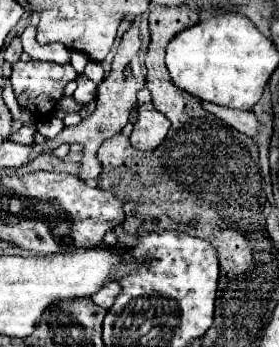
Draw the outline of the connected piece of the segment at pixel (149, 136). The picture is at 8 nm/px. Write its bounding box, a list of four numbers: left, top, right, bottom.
[131,103,169,151]

